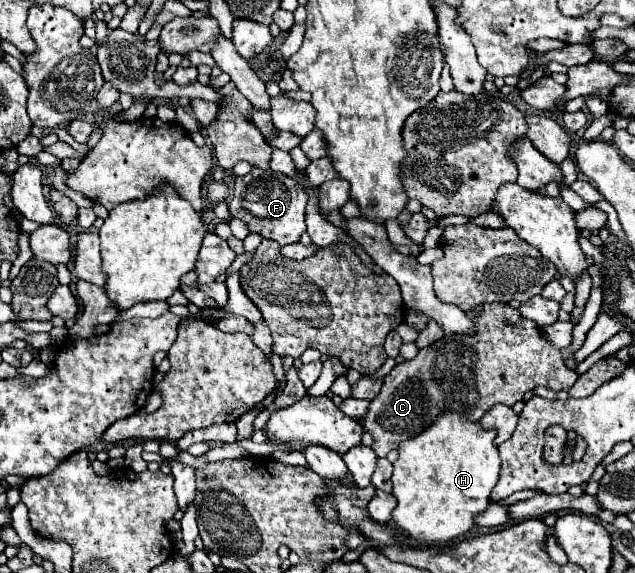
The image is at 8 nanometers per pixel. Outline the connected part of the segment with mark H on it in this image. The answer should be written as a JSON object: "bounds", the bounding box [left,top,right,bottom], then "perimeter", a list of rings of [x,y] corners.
{"bounds":[393,410,501,544],"perimeter":[[[445,410],[443,414],[439,414],[439,418],[435,418],[437,422],[433,422],[429,428],[425,428],[421,434],[401,442],[401,448],[399,448],[399,458],[397,462],[393,464],[393,496],[397,498],[397,508],[393,510],[393,524],[405,534],[405,536],[411,536],[415,542],[421,542],[421,544],[445,544],[445,542],[451,542],[451,540],[457,540],[459,536],[465,536],[471,528],[473,528],[473,518],[485,510],[489,506],[489,494],[493,490],[493,486],[497,484],[499,480],[499,470],[501,470],[501,458],[499,458],[499,452],[497,452],[497,446],[495,446],[495,436],[497,432],[495,430],[485,430],[479,422],[469,422],[463,414],[459,412],[453,412],[453,410]]]}

